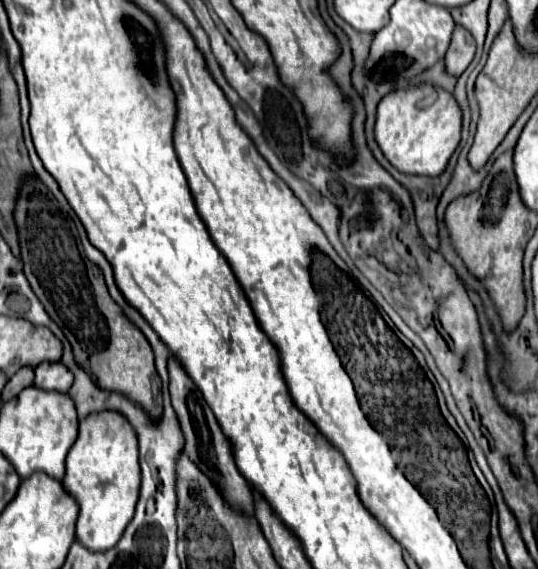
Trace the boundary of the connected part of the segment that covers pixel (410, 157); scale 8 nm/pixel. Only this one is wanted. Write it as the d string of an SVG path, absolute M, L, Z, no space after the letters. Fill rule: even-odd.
M420 83L382 97L374 133L382 153L398 171L436 177L446 169L448 159L460 143L462 109L452 93L430 83Z

